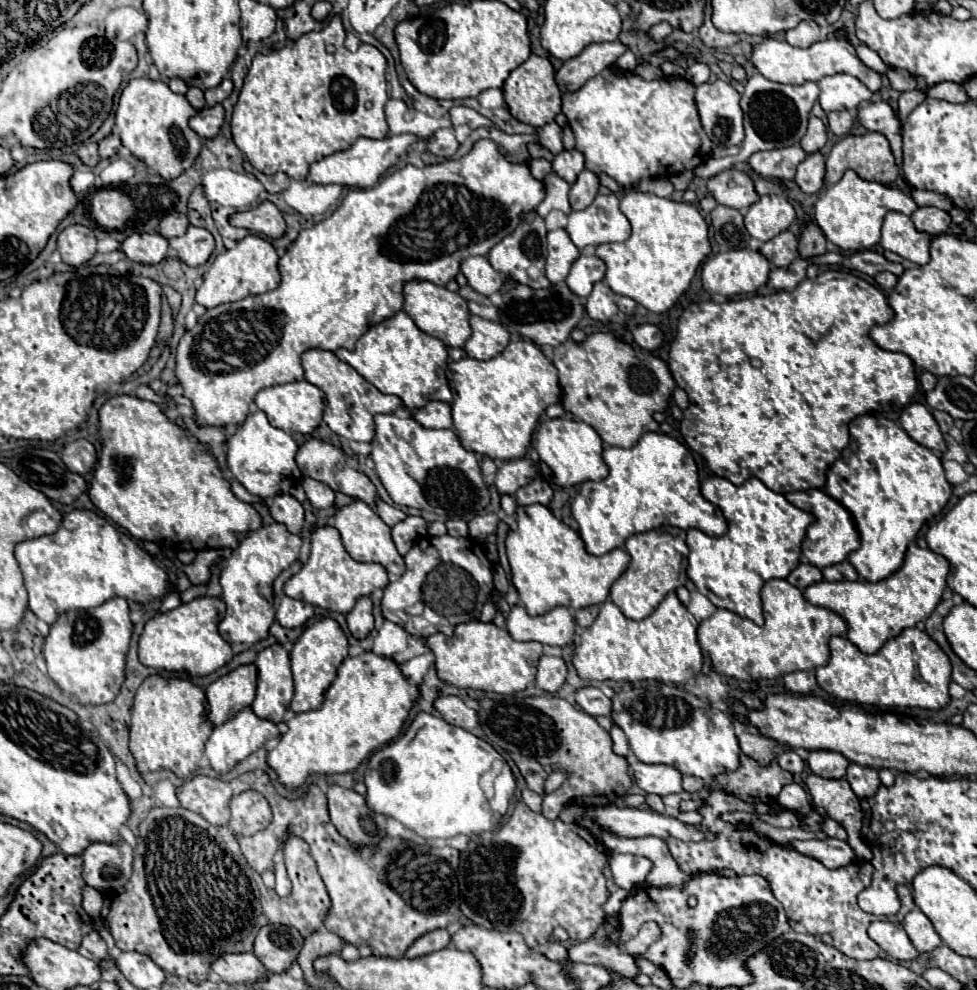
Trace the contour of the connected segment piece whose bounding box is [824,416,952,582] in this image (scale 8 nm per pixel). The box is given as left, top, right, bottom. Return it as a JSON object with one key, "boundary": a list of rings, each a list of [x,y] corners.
{"boundary":[[[858,416],[850,422],[850,444],[826,474],[824,492],[850,510],[860,532],[860,548],[848,556],[848,562],[862,578],[878,582],[902,566],[908,542],[916,538],[926,520],[946,506],[952,496],[952,484],[944,476],[942,460],[930,448],[914,442],[898,422],[884,416]]]}

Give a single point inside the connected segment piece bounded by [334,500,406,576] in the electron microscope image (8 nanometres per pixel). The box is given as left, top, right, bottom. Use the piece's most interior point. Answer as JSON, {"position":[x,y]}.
{"position":[367,539]}

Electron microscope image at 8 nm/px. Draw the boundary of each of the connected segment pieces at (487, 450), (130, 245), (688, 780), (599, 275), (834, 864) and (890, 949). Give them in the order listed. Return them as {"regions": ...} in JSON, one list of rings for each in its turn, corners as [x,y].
{"regions":[[[[512,340],[506,350],[490,360],[462,358],[448,366],[454,390],[452,418],[464,448],[494,460],[514,460],[528,452],[532,432],[546,406],[560,402],[556,366],[528,340]]],[[[154,232],[154,234],[132,234],[132,236],[122,240],[120,250],[134,262],[156,264],[168,256],[168,240],[164,236],[160,236],[158,232]]],[[[682,776],[682,788],[686,792],[698,792],[704,788],[704,780],[696,778],[696,776]]],[[[580,256],[570,268],[566,284],[574,294],[586,298],[592,292],[592,286],[602,280],[604,274],[606,264],[598,256]]],[[[836,838],[810,840],[810,842],[794,840],[790,844],[798,852],[820,860],[828,868],[842,868],[842,866],[848,866],[850,862],[856,860],[856,854],[854,854],[854,850],[850,848],[850,844],[846,840],[836,840]]],[[[876,920],[868,928],[870,938],[886,950],[896,960],[914,960],[918,958],[916,948],[912,946],[908,934],[904,932],[904,926],[900,922],[888,922],[888,920]]]]}

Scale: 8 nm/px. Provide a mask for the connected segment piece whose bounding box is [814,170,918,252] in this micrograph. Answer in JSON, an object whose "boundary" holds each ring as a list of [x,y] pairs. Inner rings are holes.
{"boundary":[[[846,170],[844,176],[834,184],[824,188],[818,194],[814,204],[814,220],[826,234],[826,238],[838,246],[840,250],[868,250],[880,240],[880,228],[888,212],[900,212],[910,216],[918,206],[910,196],[906,196],[898,188],[890,188],[880,182],[870,182],[854,174],[854,170]]]}

